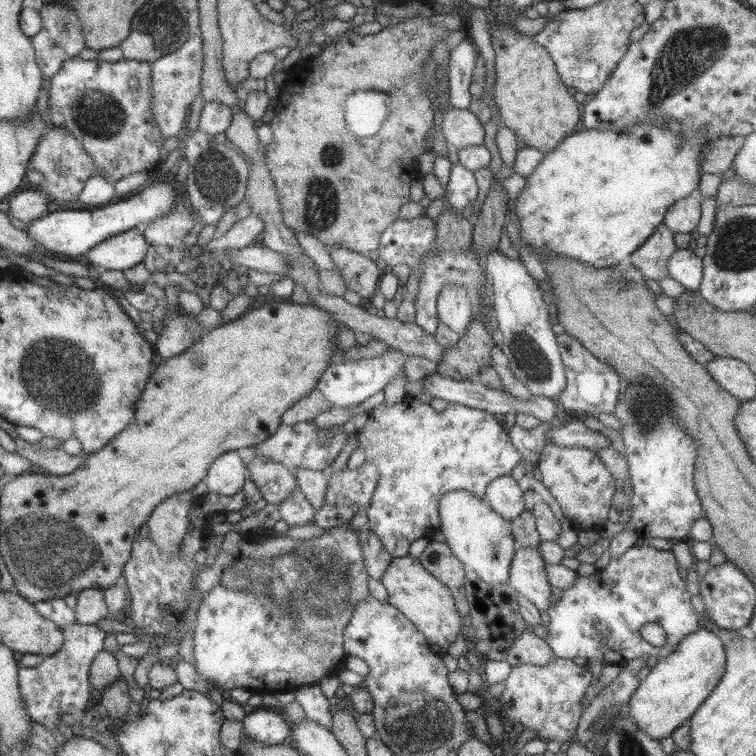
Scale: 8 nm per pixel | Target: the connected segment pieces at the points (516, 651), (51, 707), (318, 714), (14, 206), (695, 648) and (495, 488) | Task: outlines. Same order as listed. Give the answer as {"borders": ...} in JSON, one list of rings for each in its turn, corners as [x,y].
{"borders":[[[[523,631],[515,637],[511,647],[506,650],[505,661],[510,666],[515,665],[547,665],[551,659],[555,659],[555,654],[551,652],[547,642],[537,637],[531,631]]],[[[65,624],[59,626],[63,633],[63,642],[57,652],[44,656],[40,664],[33,667],[19,666],[17,670],[17,683],[19,683],[19,697],[25,705],[27,714],[45,726],[55,731],[62,727],[60,719],[74,712],[81,712],[89,706],[89,694],[93,690],[89,683],[89,666],[95,655],[103,649],[106,632],[96,625]]],[[[318,683],[299,685],[292,693],[294,700],[303,709],[305,719],[316,722],[328,730],[331,729],[332,715],[329,705],[332,701],[321,693]]],[[[39,189],[20,191],[6,200],[8,203],[7,217],[24,223],[43,215],[51,201]]],[[[704,626],[684,636],[671,654],[658,659],[650,668],[644,680],[641,680],[627,704],[628,714],[635,722],[635,727],[651,739],[659,741],[671,736],[683,722],[701,706],[707,695],[714,690],[725,670],[725,648],[717,633],[707,630]]],[[[511,475],[494,478],[485,490],[488,506],[507,522],[517,517],[523,508],[523,493]]]]}

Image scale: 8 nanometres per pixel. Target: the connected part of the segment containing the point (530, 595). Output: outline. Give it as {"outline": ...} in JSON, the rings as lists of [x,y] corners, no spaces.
{"outline":[[[517,546],[509,567],[509,584],[539,612],[550,606],[550,595],[554,591],[547,582],[545,564],[537,547]]]}

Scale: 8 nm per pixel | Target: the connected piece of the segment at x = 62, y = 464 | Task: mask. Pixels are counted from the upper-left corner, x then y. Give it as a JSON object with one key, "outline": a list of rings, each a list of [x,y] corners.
{"outline":[[[17,436],[13,437],[12,440],[15,452],[19,456],[31,460],[34,466],[39,466],[39,468],[51,475],[61,476],[69,474],[85,461],[81,453],[69,455],[61,447],[57,449],[39,449],[34,447],[33,443],[25,442],[25,440]]]}

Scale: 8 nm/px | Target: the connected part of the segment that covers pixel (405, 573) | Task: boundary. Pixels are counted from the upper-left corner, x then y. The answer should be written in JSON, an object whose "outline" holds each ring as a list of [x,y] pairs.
{"outline":[[[409,554],[401,558],[392,557],[380,581],[386,588],[388,603],[415,625],[428,645],[437,644],[447,652],[462,624],[453,600],[455,592],[431,576],[418,559]]]}

